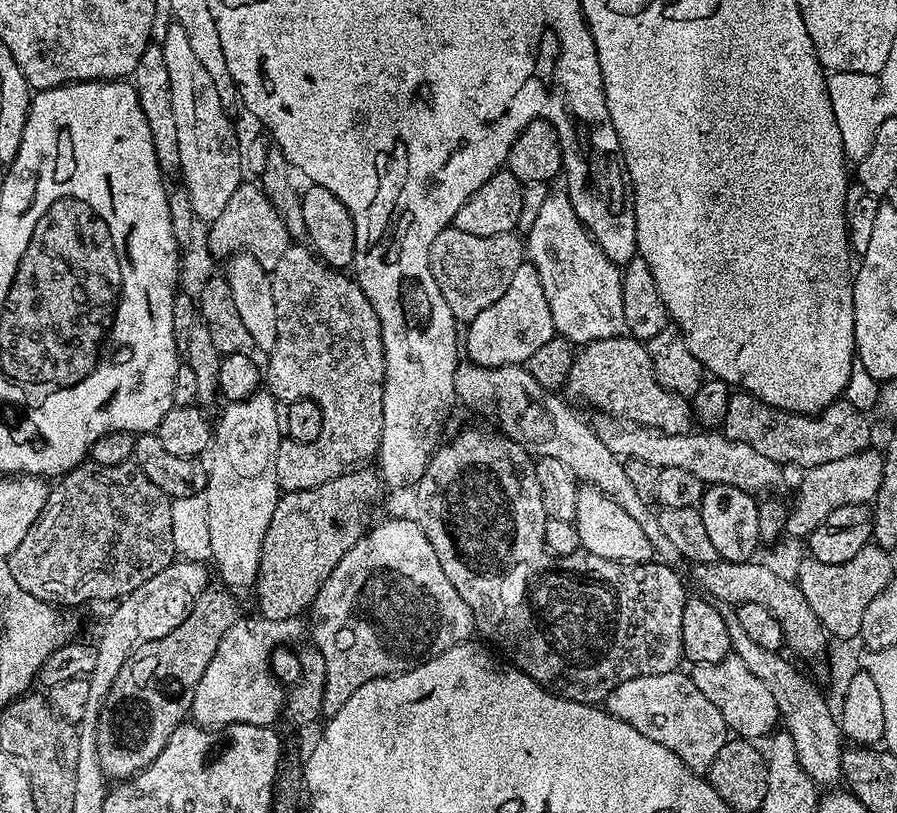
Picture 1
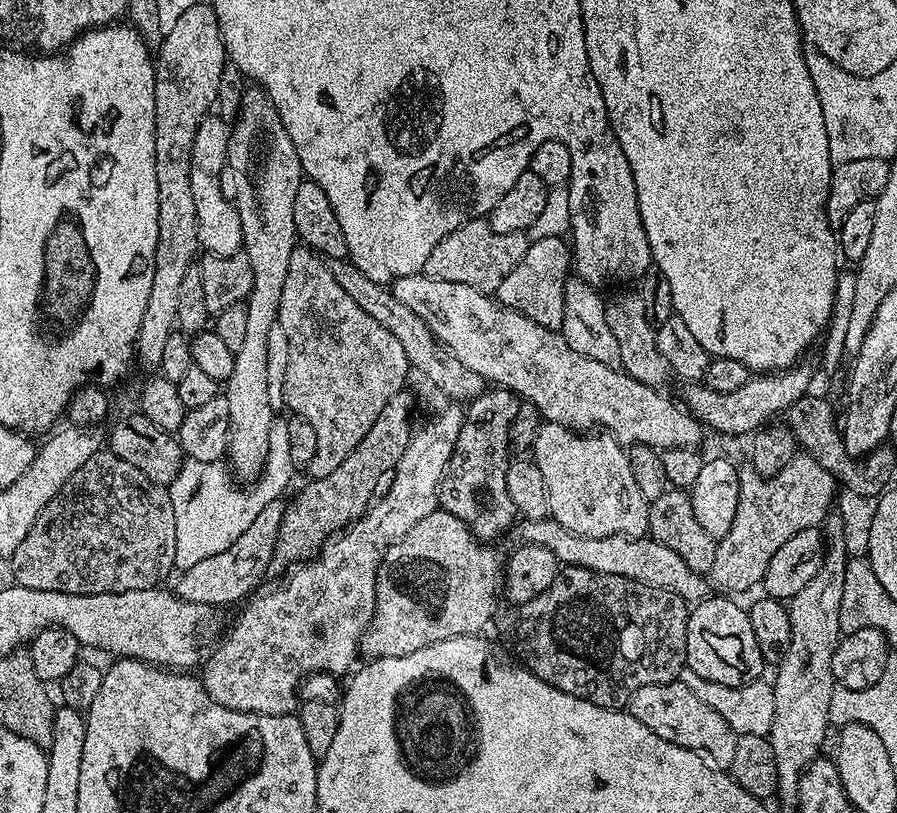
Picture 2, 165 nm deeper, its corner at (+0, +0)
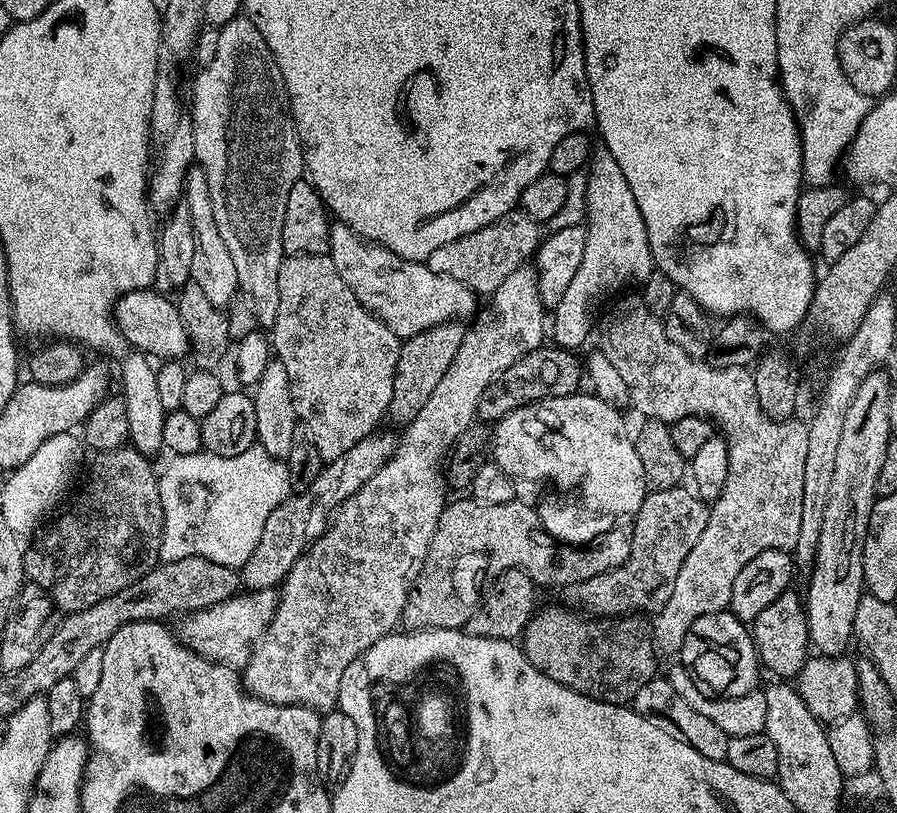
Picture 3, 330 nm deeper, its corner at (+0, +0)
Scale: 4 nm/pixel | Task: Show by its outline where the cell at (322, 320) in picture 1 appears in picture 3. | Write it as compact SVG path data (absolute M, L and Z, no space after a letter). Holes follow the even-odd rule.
M289 255L284 259L278 270L278 318L270 329L270 348L280 359L282 366L286 366L286 374L290 378L290 394L294 398L299 423L303 427L304 424L308 427L307 435L314 442L314 446L318 446L318 454L325 462L336 460L342 454L346 454L350 450L350 446L358 446L358 442L362 442L362 438L371 436L381 427L380 419L383 421L387 417L390 398L394 394L394 374L398 366L401 343L401 337L390 331L373 312L368 310L365 304L358 302L354 290L350 290L350 286L346 286L346 282L342 282L342 274L338 274L338 270L334 270L334 262L328 255Z

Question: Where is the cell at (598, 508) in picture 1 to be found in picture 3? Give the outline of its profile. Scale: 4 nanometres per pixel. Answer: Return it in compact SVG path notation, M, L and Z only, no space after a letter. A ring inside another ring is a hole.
M595 394L584 395L534 400L495 421L490 443L491 459L511 478L516 486L517 497L539 497L544 492L544 484L557 484L560 488L577 488L581 496L579 499L593 512L604 513L613 518L635 517L650 489L646 474L642 474L642 462L638 459L633 433L630 428L628 432L623 418L620 417L623 416L621 409L615 404L607 404Z

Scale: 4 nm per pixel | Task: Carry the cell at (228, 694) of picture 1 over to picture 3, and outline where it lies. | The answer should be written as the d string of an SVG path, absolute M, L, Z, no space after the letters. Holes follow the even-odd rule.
M531 263L523 264L518 270L514 270L514 274L510 274L510 278L506 278L506 282L502 282L502 286L498 286L498 290L491 293L490 300L492 300L492 316L484 317L473 328L469 327L465 331L464 341L462 346L458 348L458 354L454 356L454 362L450 364L450 370L446 370L445 377L442 378L442 382L438 382L438 387L435 388L434 394L430 394L430 398L426 401L426 406L422 406L422 410L418 410L418 414L403 429L404 438L402 436L399 439L396 445L396 452L386 462L386 466L379 468L374 474L374 478L366 481L341 508L336 509L336 515L332 517L332 523L328 525L328 529L300 555L298 562L294 562L294 566L284 583L279 585L280 601L276 607L274 618L270 622L267 632L264 633L264 637L261 638L260 643L253 648L252 656L242 669L244 687L248 689L251 695L258 697L259 700L265 700L271 704L301 704L321 714L333 711L341 702L340 683L342 682L342 674L346 674L346 666L350 666L350 662L354 662L354 658L358 658L358 654L362 654L370 645L378 642L378 638L387 636L389 632L393 631L401 623L404 607L408 601L410 581L420 571L420 567L422 567L425 558L428 556L430 542L434 538L434 530L438 526L438 518L442 514L446 503L446 497L444 497L446 461L455 448L459 436L468 427L472 426L477 419L478 398L482 398L482 392L486 390L486 386L490 386L490 382L494 382L494 378L498 378L498 374L502 374L502 370L514 366L514 362L518 362L518 358L522 358L527 352L533 352L535 348L539 348L545 343L546 309L540 300L538 273Z

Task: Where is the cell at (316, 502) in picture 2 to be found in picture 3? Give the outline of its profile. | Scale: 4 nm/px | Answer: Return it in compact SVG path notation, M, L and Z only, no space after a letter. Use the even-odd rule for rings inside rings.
M449 322L407 337L400 345L400 357L394 374L394 394L390 398L387 419L399 426L406 426L426 406L430 394L438 387L438 382L450 370L458 348L462 346L466 328L463 323Z

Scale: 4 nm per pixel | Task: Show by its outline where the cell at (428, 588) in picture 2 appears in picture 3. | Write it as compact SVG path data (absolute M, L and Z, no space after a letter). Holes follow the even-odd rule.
M471 498L456 500L453 504L452 501L445 503L438 518L438 526L434 530L434 538L430 542L428 556L411 581L402 617L403 627L408 630L463 629L471 616L479 611L482 593L489 587L490 582L511 568L520 568L537 586L545 584L548 588L564 590L573 584L581 584L598 574L608 572L611 568L622 566L622 562L630 558L632 534L627 527L613 526L608 532L602 533L595 546L576 547L572 544L563 544L543 528L537 509L528 504L531 503L520 498L498 506L479 504L477 500Z

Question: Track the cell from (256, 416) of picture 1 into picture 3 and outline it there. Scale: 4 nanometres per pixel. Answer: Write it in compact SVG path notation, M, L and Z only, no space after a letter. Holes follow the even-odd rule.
M241 14L219 29L216 36L216 49L208 60L208 65L196 76L192 84L192 117L190 123L194 134L195 163L199 171L206 174L206 182L210 190L210 202L214 206L214 222L218 226L218 234L222 234L222 242L226 242L226 250L230 250L230 258L234 262L234 270L238 274L238 289L248 295L250 309L256 316L256 323L261 329L271 329L273 322L278 318L278 270L286 258L282 246L282 218L286 218L286 198L290 198L290 186L298 182L305 175L304 149L300 142L300 135L296 133L296 122L292 119L292 107L288 101L286 82L282 78L282 70L270 50L270 46L262 38L258 26Z

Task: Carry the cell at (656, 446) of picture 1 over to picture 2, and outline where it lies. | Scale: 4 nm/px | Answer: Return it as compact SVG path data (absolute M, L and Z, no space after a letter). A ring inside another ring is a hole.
M423 274L395 281L390 291L407 309L422 318L436 339L462 362L462 366L481 375L489 385L509 388L517 396L533 403L547 423L564 424L573 430L603 430L625 446L645 444L657 450L701 447L701 421L667 400L663 391L638 382L620 368L594 362L594 358L586 358L586 354L570 350L566 338L557 329L538 326L538 322L504 307L489 293L474 290L474 286L462 286L462 282L442 282Z

